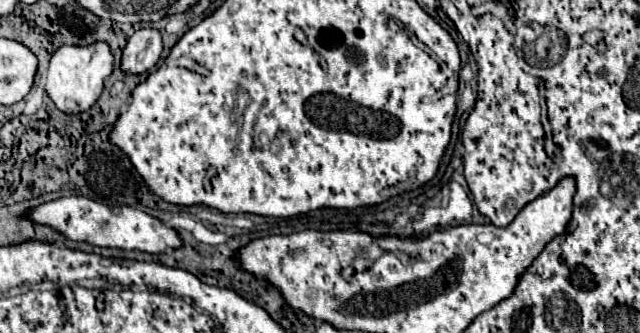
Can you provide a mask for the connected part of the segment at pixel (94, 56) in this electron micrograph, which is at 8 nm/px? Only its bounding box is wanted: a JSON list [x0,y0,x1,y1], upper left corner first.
[45,42,113,114]

